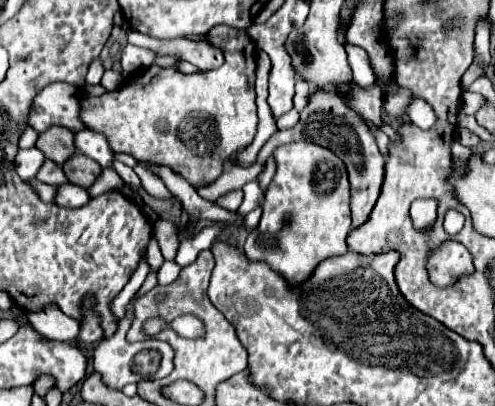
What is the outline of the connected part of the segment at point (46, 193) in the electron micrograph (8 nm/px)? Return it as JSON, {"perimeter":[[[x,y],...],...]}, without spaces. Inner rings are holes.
{"perimeter":[[[31,180],[29,184],[33,184],[33,186],[35,186],[35,190],[39,192],[39,196],[41,196],[45,202],[55,202],[55,192],[57,192],[57,188],[47,186],[47,184],[39,182],[39,180]]]}

